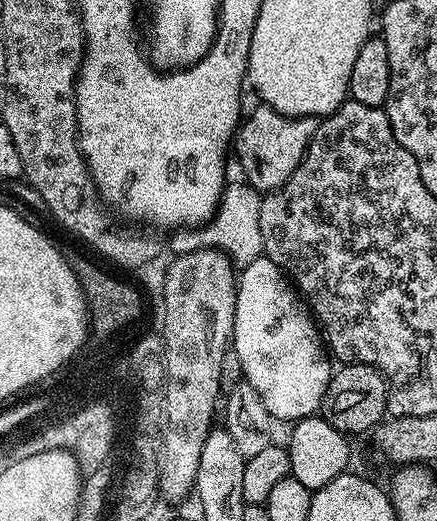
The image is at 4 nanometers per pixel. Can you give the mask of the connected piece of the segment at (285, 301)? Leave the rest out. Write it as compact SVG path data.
M267 259L261 260L259 267L256 293L248 297L248 325L237 323L232 328L231 346L236 349L241 360L243 380L252 385L254 391L258 391L258 395L262 395L266 411L270 411L270 415L277 422L295 423L304 417L313 416L323 406L326 387L332 378L334 365L330 360L329 350L322 344L322 333L313 314L284 270Z

